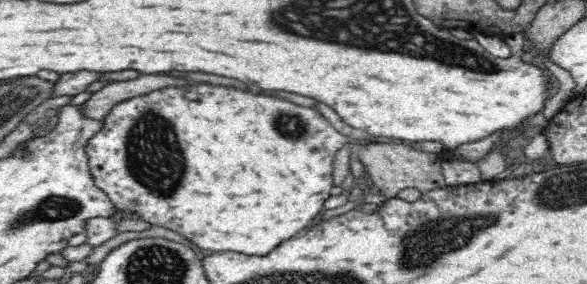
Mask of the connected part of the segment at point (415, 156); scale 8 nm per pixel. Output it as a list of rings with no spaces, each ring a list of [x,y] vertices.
[[[369,142],[357,145],[353,155],[363,165],[364,171],[374,187],[386,198],[396,198],[398,193],[410,187],[418,189],[421,193],[446,187],[441,172],[442,158],[436,153],[420,152],[404,143]]]

